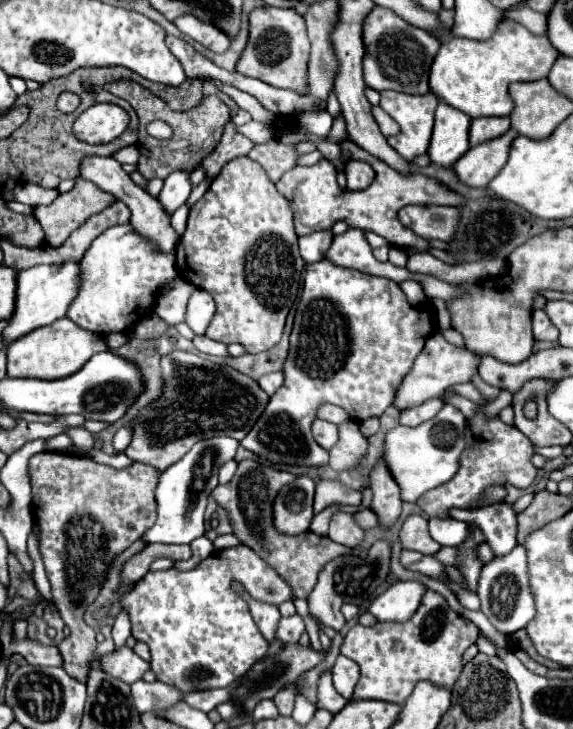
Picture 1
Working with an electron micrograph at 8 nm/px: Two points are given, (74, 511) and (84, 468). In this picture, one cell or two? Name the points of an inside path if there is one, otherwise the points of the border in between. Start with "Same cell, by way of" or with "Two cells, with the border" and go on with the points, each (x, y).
Same cell, by way of (75, 487)

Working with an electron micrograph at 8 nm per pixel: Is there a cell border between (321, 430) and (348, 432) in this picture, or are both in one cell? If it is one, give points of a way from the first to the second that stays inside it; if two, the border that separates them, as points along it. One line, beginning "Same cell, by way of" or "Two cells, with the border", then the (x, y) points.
Two cells, with the border (328, 451), (331, 448), (333, 448), (333, 446), (337, 443), (337, 425)

